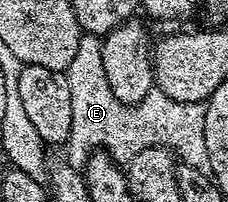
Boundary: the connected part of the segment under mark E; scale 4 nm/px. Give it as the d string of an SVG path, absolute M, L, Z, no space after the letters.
M82 35L79 50L65 71L71 93L71 132L65 143L66 161L78 170L84 169L90 153L102 150L119 164L129 162L143 148L163 146L172 150L183 163L210 175L206 142L206 105L200 102L171 100L154 88L135 106L119 104L103 69L100 37Z

